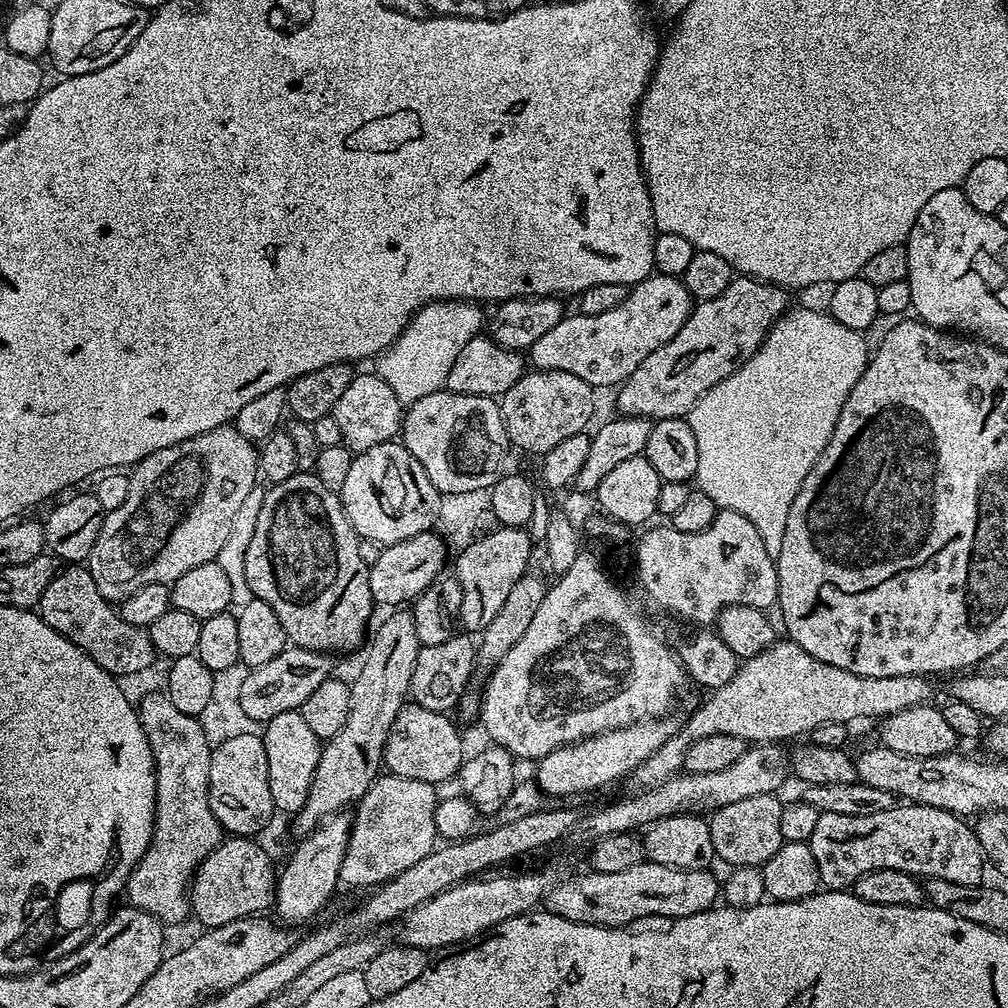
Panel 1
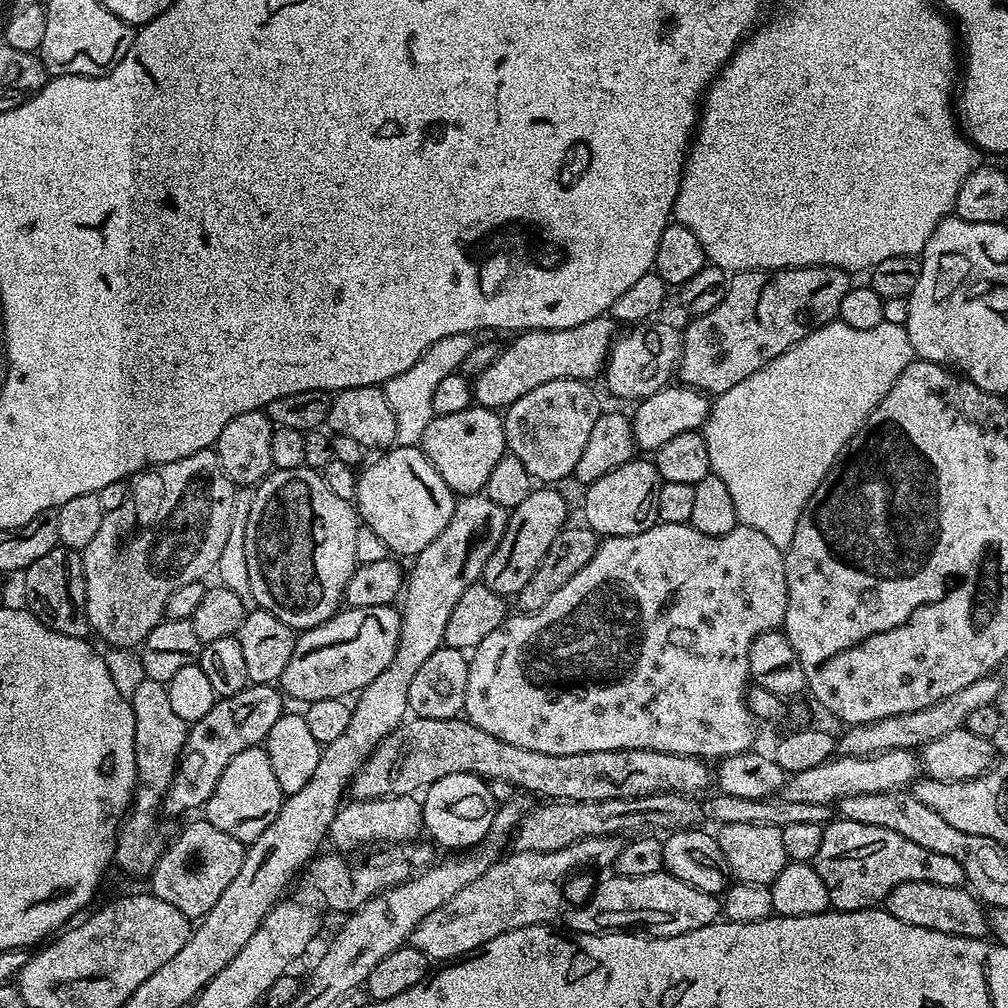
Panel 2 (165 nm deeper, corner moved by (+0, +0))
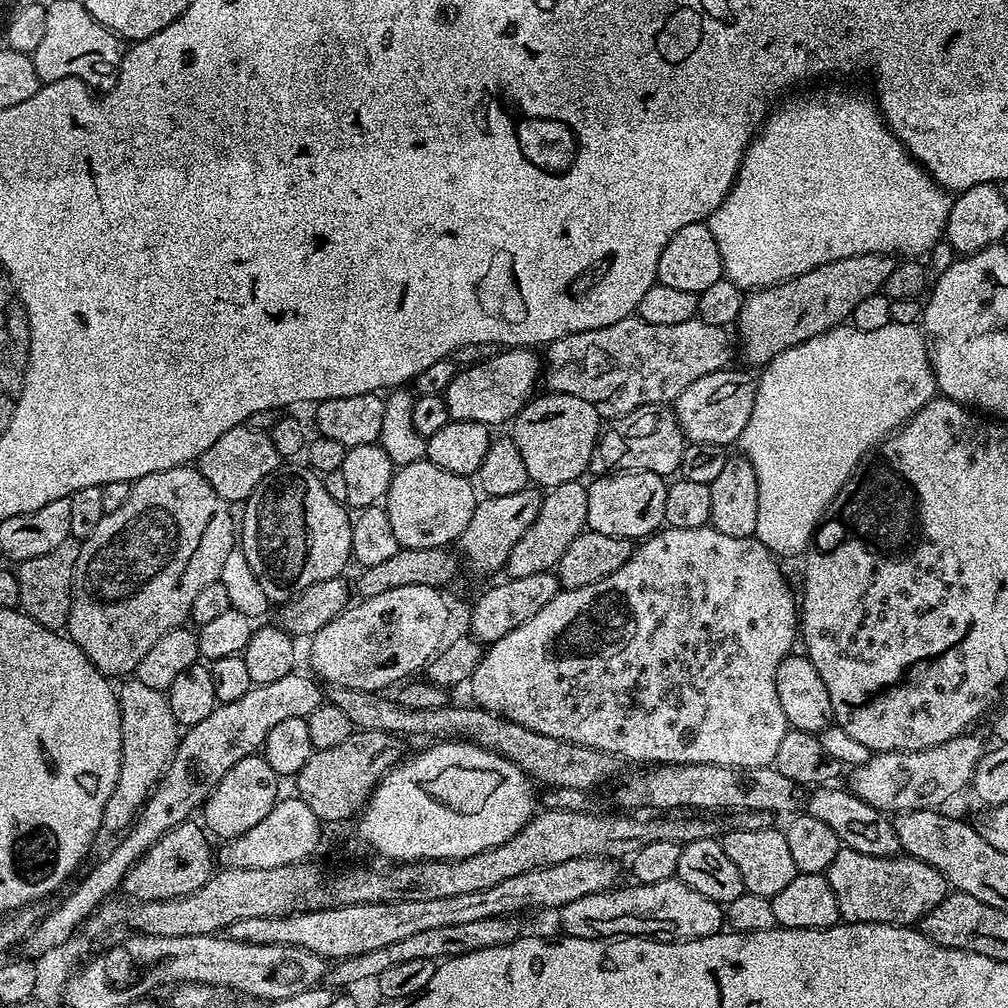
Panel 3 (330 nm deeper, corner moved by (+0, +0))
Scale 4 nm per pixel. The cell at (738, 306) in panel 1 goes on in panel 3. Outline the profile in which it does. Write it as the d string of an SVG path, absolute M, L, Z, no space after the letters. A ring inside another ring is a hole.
M883 252L858 254L854 258L838 258L838 262L823 264L806 274L798 274L793 280L749 291L740 305L739 351L740 348L744 351L750 363L763 366L782 354L782 350L843 325L862 298L875 296L883 289L896 265L897 261Z

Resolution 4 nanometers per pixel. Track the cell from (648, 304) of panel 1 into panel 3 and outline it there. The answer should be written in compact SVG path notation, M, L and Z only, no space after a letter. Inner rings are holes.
M508 346L494 358L461 367L443 395L449 420L473 420L489 426L515 420L537 391L542 376L541 357L532 352L528 346Z

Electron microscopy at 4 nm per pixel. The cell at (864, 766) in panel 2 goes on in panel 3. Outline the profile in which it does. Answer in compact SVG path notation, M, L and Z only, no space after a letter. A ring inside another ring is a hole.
M973 734L955 736L938 746L917 752L878 752L867 762L851 769L847 787L862 802L885 814L899 814L923 808L939 809L940 804L952 800L972 782L972 775L986 751Z

